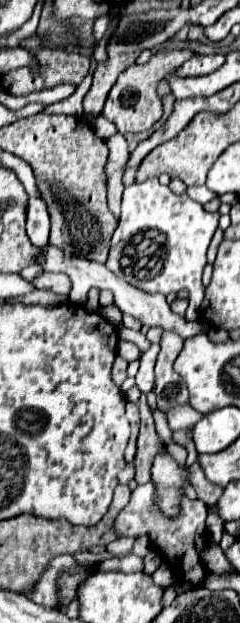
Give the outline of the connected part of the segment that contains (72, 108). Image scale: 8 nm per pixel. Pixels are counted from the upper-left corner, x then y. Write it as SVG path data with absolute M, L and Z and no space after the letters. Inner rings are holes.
M88 75L74 91L74 95L70 95L68 99L64 101L58 101L54 105L48 105L44 109L44 113L68 113L68 115L74 115L74 117L80 117L82 115L82 99L86 95L86 91L90 89L90 83L92 83L92 75Z

